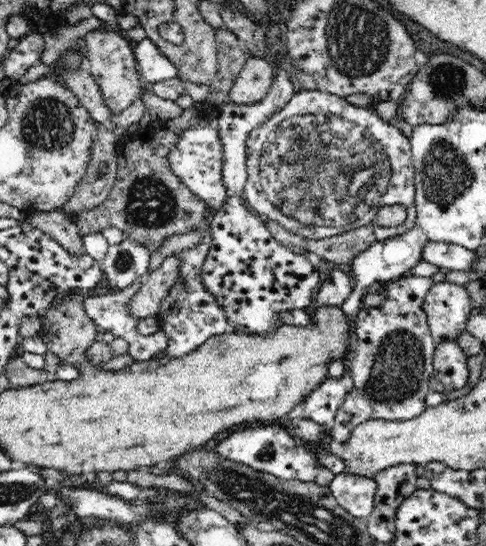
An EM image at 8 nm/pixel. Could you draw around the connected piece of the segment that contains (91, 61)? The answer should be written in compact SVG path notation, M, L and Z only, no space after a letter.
M90 30L86 33L83 45L87 51L86 67L93 75L95 81L97 81L97 86L101 93L103 93L105 105L113 111L113 114L123 112L139 96L142 96L147 110L153 112L161 121L171 121L181 116L184 110L175 101L163 99L155 95L151 88L143 81L136 68L133 43L127 40L121 31Z

